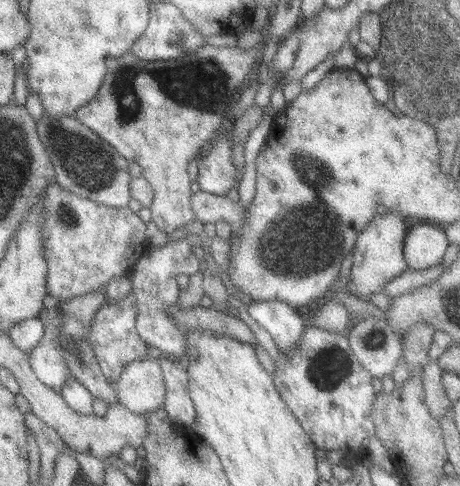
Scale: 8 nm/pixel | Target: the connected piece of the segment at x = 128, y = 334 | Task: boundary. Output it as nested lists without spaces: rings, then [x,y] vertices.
[[[129,292],[125,297],[114,303],[103,303],[94,313],[85,341],[94,353],[98,368],[107,381],[114,382],[125,365],[135,360],[145,359],[148,347],[137,335],[135,329],[135,298]]]

